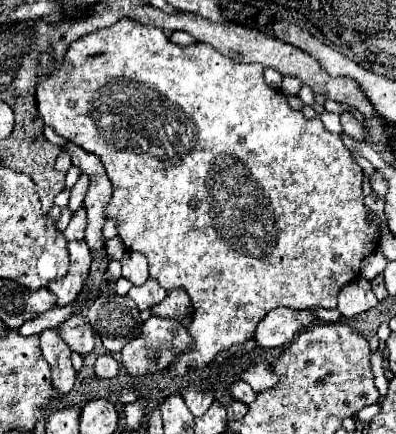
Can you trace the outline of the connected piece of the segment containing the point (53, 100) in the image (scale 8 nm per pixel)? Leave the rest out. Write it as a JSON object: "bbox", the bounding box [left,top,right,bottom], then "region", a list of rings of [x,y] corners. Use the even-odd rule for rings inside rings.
{"bbox":[36,19,380,375],"region":[[[120,19],[106,29],[98,29],[76,39],[72,45],[68,45],[64,61],[58,63],[50,73],[38,77],[36,105],[44,119],[44,125],[52,127],[70,143],[80,145],[84,151],[98,155],[98,159],[104,163],[114,187],[112,199],[106,207],[106,217],[118,219],[118,235],[124,241],[126,249],[138,251],[148,259],[150,277],[156,279],[166,291],[180,287],[190,295],[194,319],[188,327],[188,333],[192,335],[194,345],[170,367],[172,375],[184,375],[192,367],[204,367],[220,351],[252,339],[260,317],[276,307],[334,309],[338,291],[358,277],[362,259],[374,253],[378,247],[376,237],[380,233],[380,223],[368,215],[368,207],[364,205],[364,173],[360,165],[344,147],[340,135],[330,133],[318,117],[308,121],[300,111],[290,109],[286,97],[264,83],[262,71],[262,65],[232,61],[208,43],[196,43],[182,49],[180,45],[168,41],[160,29],[136,23],[132,19]]]}

